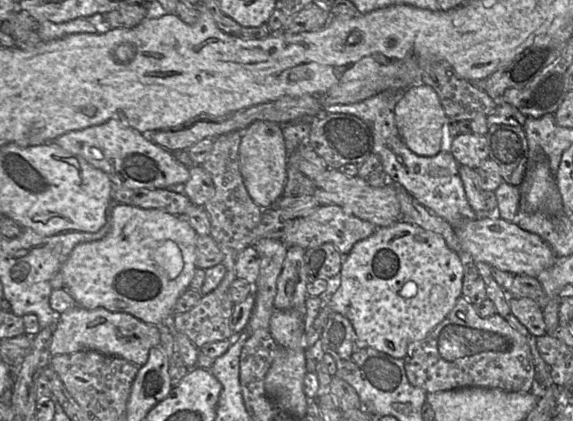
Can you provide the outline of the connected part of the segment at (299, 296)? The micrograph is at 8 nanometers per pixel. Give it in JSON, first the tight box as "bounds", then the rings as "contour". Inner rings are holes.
{"bounds":[274,246,308,317],"contour":[[[299,246],[287,249],[282,272],[277,279],[274,308],[295,310],[305,317],[305,301],[308,295],[304,254],[305,249]]]}

